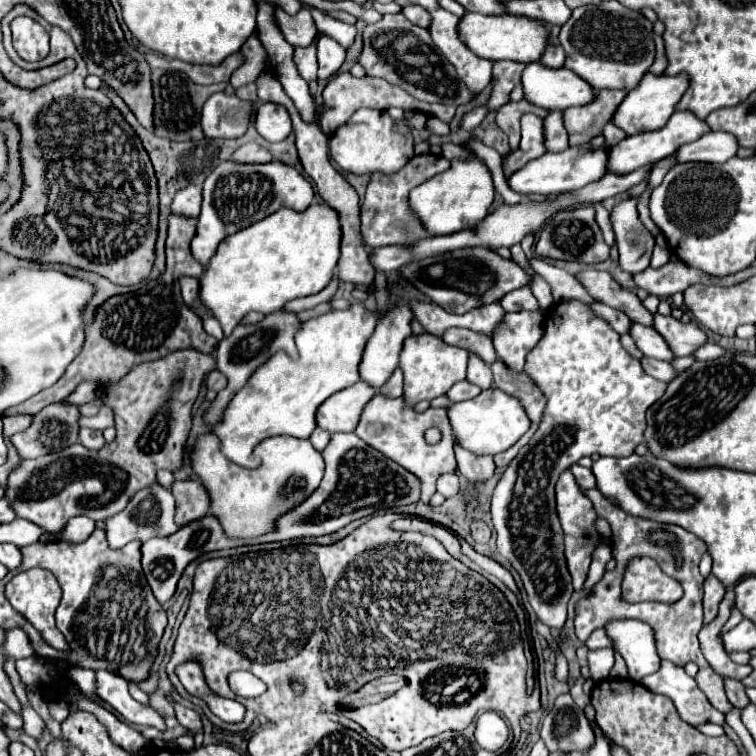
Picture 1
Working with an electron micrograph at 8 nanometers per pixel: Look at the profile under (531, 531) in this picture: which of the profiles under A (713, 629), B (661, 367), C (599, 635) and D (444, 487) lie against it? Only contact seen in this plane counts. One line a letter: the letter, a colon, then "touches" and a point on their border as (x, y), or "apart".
A: apart
B: touches (650, 374)
C: apart
D: apart

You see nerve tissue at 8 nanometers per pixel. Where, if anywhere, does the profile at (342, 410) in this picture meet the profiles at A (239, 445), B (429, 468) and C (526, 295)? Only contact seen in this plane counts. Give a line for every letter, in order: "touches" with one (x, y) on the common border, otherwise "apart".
A: touches (329, 397)
B: touches (362, 410)
C: apart

